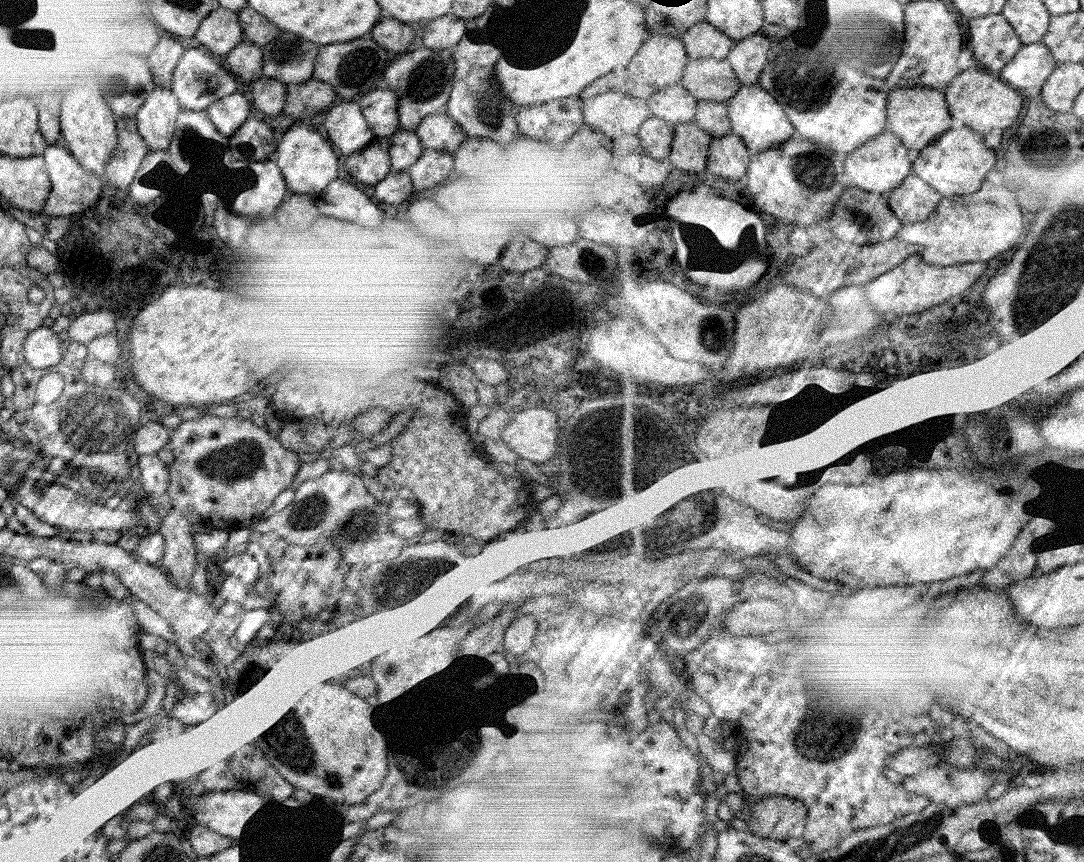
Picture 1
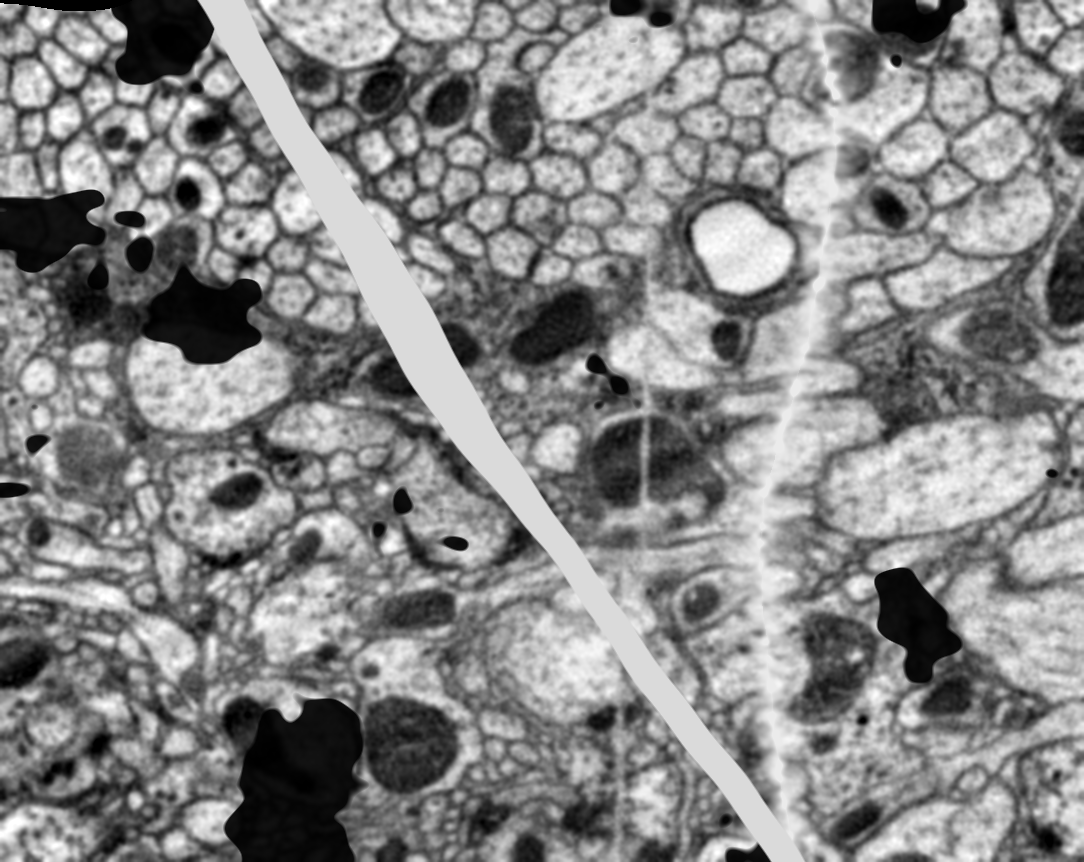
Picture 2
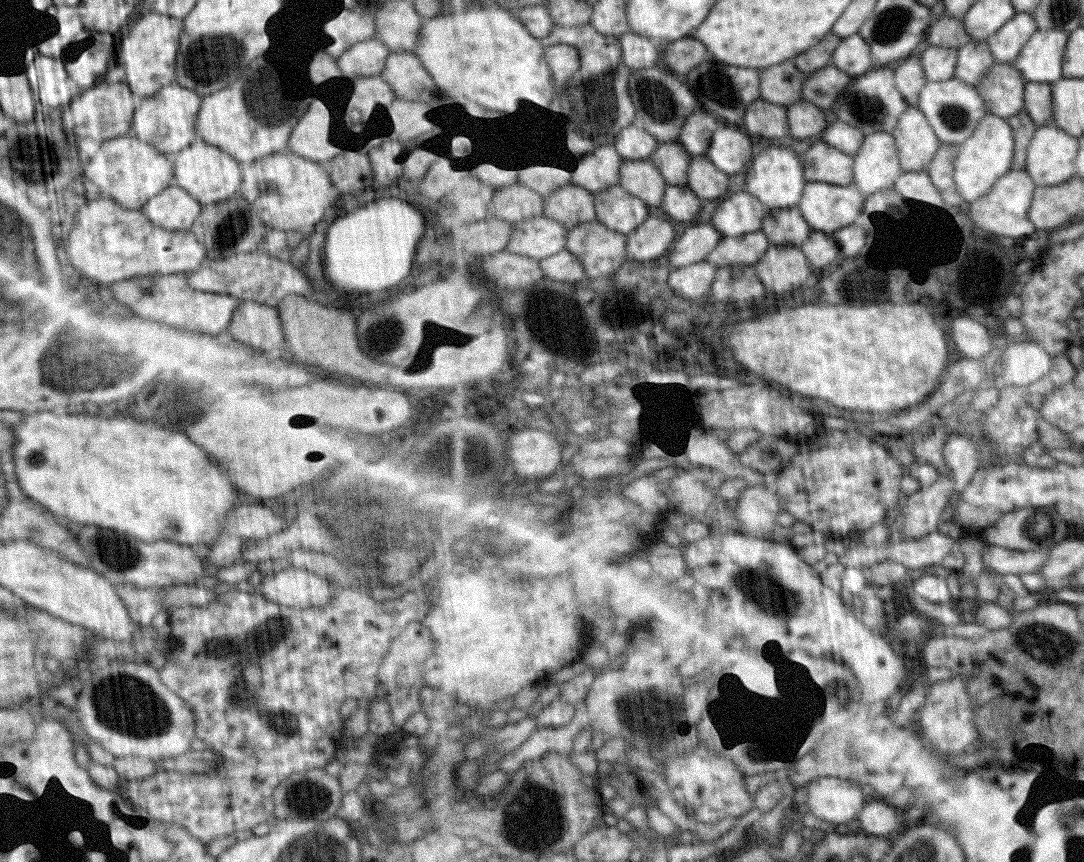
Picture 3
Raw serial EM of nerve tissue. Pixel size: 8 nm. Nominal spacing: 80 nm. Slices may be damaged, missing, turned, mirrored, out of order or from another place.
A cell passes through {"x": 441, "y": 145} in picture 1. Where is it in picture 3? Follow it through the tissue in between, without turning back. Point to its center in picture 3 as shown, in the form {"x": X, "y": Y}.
{"x": 633, "y": 144}

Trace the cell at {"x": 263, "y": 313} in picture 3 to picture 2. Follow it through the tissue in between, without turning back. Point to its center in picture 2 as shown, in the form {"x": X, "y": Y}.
{"x": 871, "y": 307}

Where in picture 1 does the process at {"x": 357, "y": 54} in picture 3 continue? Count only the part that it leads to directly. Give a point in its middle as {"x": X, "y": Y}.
{"x": 704, "y": 42}

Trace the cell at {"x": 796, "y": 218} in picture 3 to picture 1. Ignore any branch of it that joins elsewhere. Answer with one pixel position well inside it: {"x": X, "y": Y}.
{"x": 297, "y": 213}

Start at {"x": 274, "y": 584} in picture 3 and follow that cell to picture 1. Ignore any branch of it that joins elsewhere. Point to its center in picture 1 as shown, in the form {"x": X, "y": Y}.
{"x": 756, "y": 618}

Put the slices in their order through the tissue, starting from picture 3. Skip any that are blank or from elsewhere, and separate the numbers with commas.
3, 2, 1

